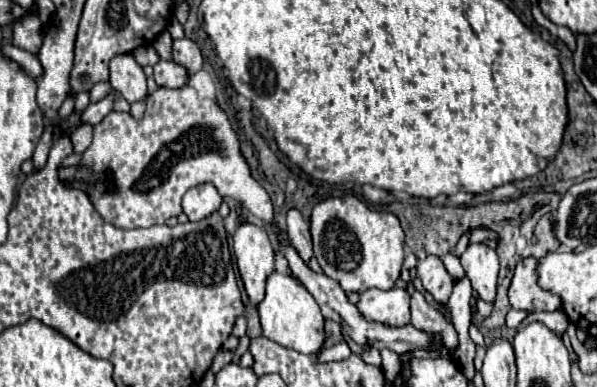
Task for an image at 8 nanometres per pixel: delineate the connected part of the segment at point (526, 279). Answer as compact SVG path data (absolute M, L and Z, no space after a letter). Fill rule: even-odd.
M527 257L517 263L511 287L509 287L509 303L513 309L527 311L555 311L561 305L559 295L545 291L537 283L537 265L539 259Z

